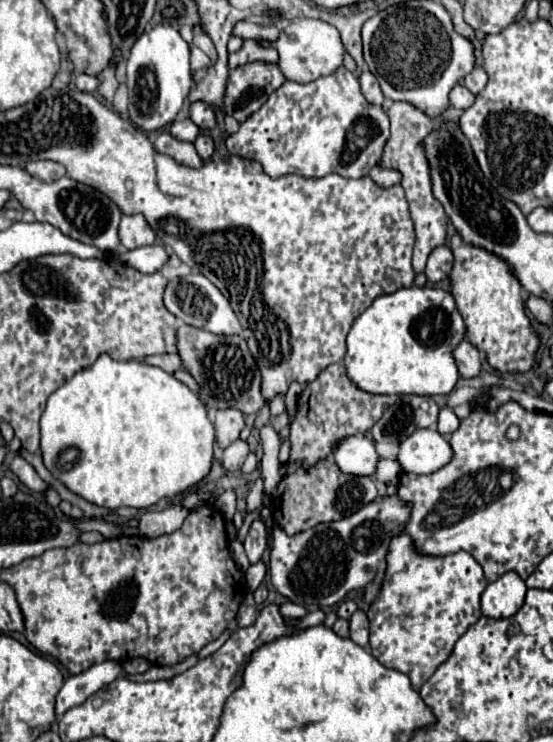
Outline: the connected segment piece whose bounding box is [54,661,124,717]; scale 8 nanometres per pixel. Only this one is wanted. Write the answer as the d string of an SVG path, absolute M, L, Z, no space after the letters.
M104 661L92 665L88 671L80 675L72 675L70 679L64 681L56 695L56 705L54 713L56 717L64 715L68 709L84 703L90 695L94 695L100 687L106 687L114 679L118 679L124 673L120 661Z

